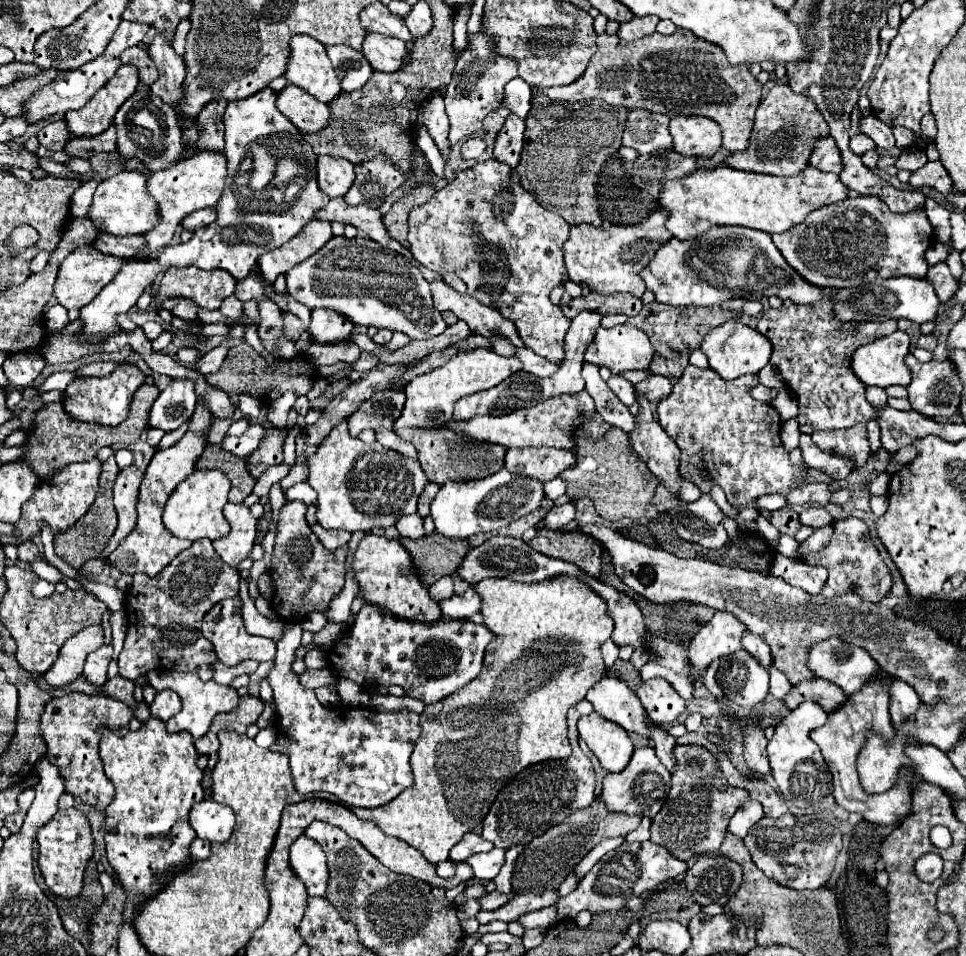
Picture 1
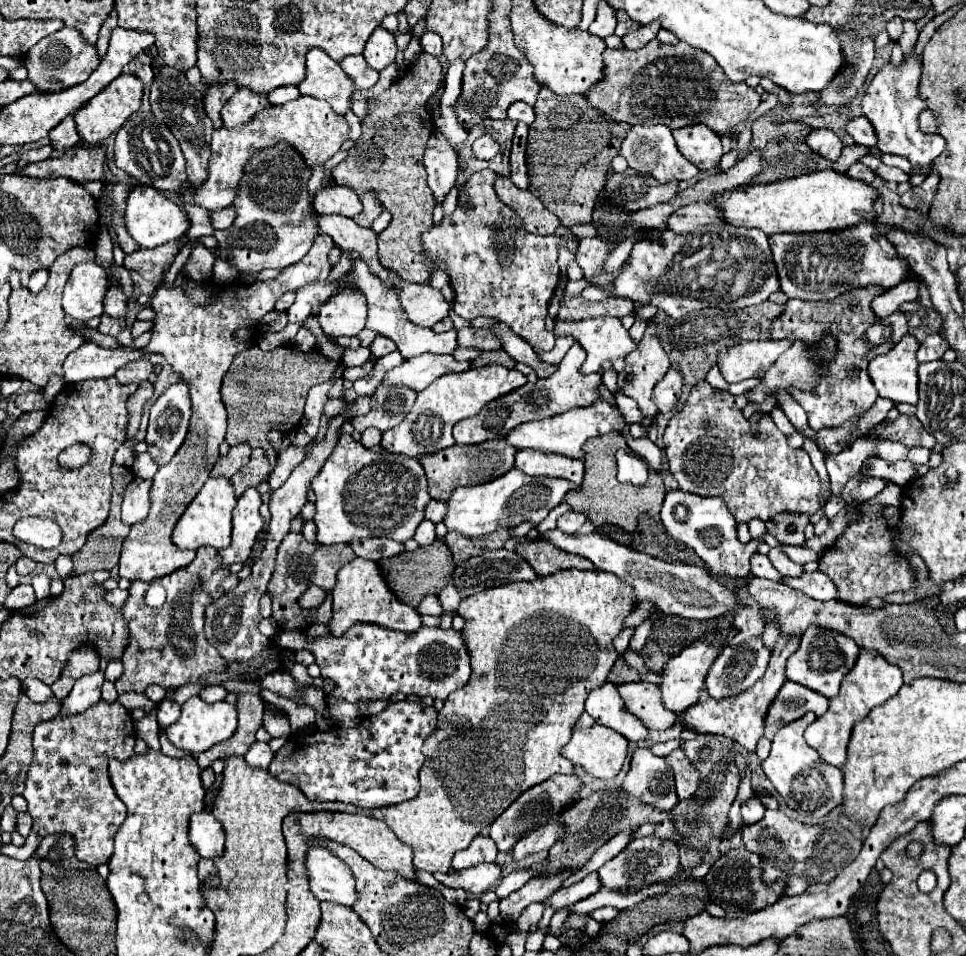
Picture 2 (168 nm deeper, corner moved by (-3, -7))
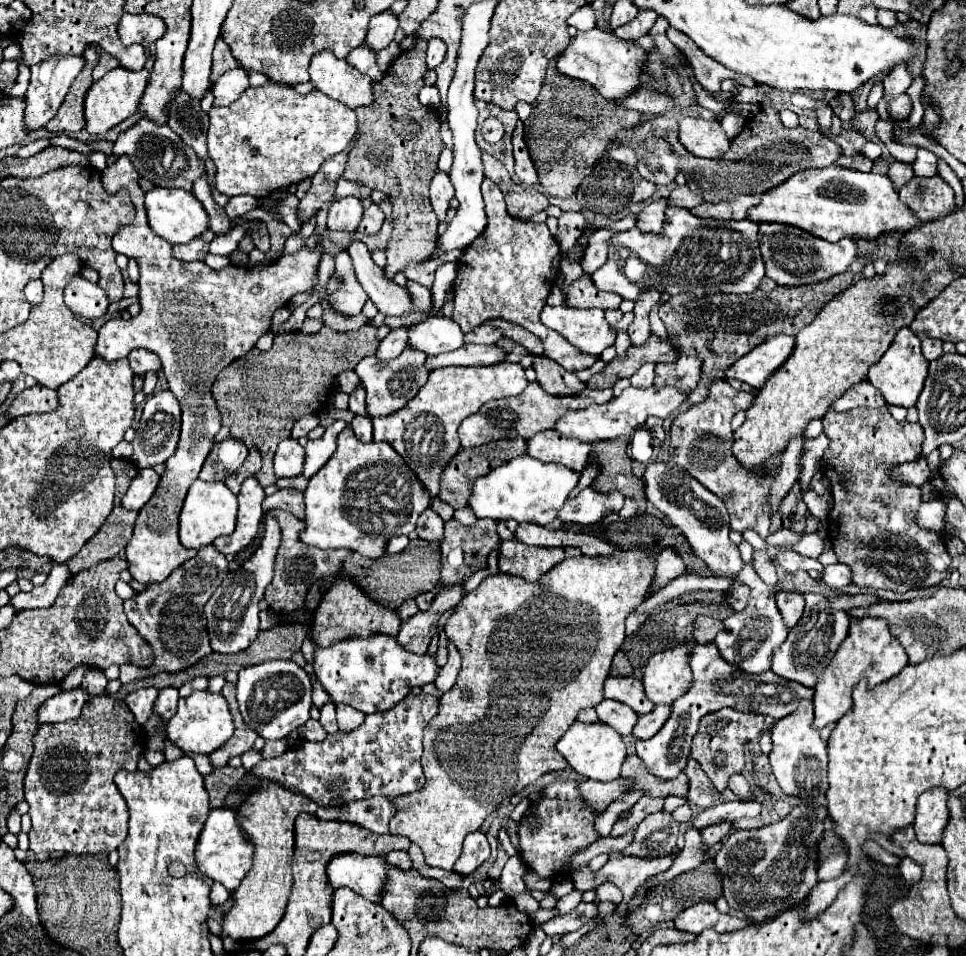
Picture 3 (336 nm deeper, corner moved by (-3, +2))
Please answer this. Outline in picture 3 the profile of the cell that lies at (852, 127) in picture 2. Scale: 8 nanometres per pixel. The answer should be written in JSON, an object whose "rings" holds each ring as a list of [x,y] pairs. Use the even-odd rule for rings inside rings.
{"rings":[[[839,93],[839,97],[831,101],[831,109],[841,121],[853,121],[857,117],[857,111],[853,107],[853,99],[847,93]]]}

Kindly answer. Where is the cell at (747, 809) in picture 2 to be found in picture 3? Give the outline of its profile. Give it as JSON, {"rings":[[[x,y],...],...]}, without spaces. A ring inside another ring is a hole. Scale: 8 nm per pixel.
{"rings":[[[739,775],[739,777],[731,777],[731,779],[729,779],[729,789],[731,789],[739,799],[743,799],[743,801],[747,801],[747,799],[753,797],[751,787],[749,787],[749,783],[745,781],[743,775]]]}

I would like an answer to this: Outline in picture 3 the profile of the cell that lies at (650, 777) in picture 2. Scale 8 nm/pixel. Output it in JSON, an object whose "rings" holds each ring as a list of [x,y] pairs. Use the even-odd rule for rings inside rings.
{"rings":[[[713,643],[695,645],[689,665],[693,669],[693,685],[685,695],[681,695],[673,703],[673,717],[669,717],[669,721],[663,725],[663,729],[655,737],[635,743],[637,757],[643,761],[647,771],[665,781],[675,779],[683,771],[685,761],[689,757],[691,739],[697,733],[697,725],[703,715],[719,711],[721,707],[733,707],[745,713],[769,715],[777,721],[793,713],[801,699],[813,699],[811,687],[787,681],[785,677],[777,677],[771,671],[761,675],[749,675],[749,673],[741,673],[739,669],[733,669],[729,663],[721,659]]]}

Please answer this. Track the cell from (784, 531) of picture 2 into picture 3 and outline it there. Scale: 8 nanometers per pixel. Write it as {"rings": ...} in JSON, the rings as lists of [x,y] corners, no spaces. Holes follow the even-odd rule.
{"rings":[[[795,483],[781,501],[777,513],[773,513],[771,517],[771,533],[779,529],[791,529],[793,523],[797,523],[803,517],[807,517],[807,505],[801,499],[801,485]]]}

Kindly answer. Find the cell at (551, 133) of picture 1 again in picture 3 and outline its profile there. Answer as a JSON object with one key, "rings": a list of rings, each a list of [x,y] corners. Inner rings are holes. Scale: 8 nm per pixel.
{"rings":[[[555,59],[549,61],[549,69],[545,75],[541,93],[539,93],[537,101],[533,103],[533,113],[525,121],[525,143],[527,143],[529,155],[535,163],[539,183],[551,197],[569,199],[571,195],[577,193],[581,181],[585,181],[593,173],[597,159],[605,153],[607,145],[615,139],[615,135],[621,129],[633,129],[639,121],[641,121],[641,115],[637,111],[625,111],[625,109],[617,107],[615,103],[601,97],[597,93],[597,89],[593,89],[591,85],[585,85],[585,81],[573,81],[569,77],[561,77],[561,73],[557,73]]]}

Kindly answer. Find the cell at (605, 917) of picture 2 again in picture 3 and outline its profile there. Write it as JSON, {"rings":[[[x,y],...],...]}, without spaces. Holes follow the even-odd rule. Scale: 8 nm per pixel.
{"rings":[[[581,901],[571,913],[567,913],[563,917],[555,917],[551,921],[545,921],[541,925],[541,929],[547,933],[547,937],[561,937],[565,933],[577,931],[595,915],[597,915],[597,903],[583,903]]]}

